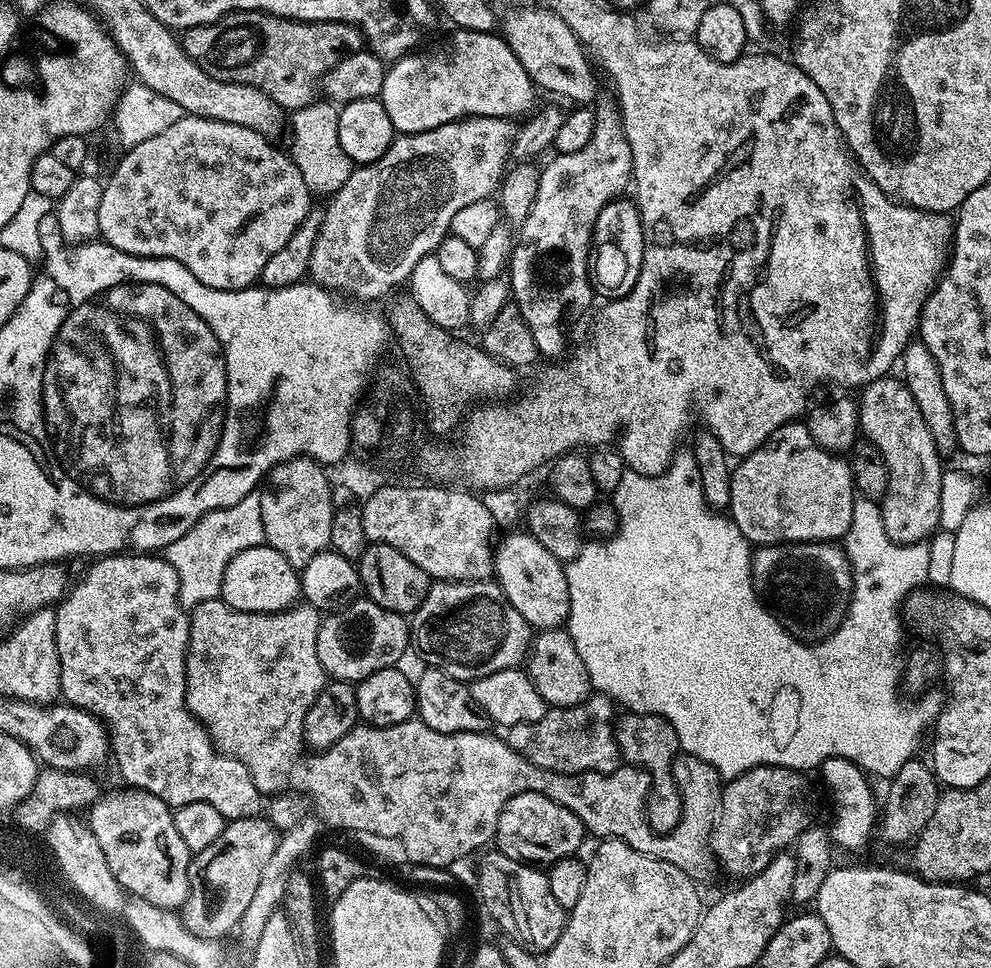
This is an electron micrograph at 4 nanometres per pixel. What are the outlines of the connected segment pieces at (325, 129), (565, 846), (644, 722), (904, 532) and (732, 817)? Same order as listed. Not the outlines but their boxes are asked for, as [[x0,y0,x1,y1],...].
[[288,102,353,194],[494,792,584,866],[616,712,681,833],[858,374,941,544],[710,764,813,882]]

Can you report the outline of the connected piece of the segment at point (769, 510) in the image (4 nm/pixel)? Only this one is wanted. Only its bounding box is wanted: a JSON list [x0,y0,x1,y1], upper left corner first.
[730,423,858,546]

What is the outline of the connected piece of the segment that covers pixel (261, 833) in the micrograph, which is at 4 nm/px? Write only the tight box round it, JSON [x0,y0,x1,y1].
[182,815,277,940]

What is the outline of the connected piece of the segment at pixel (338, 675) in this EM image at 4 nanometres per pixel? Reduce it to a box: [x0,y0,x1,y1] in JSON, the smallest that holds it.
[318,598,410,682]

